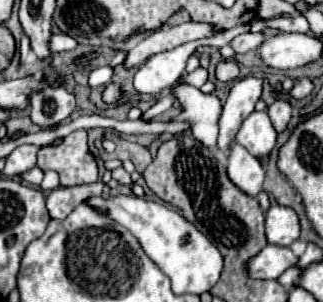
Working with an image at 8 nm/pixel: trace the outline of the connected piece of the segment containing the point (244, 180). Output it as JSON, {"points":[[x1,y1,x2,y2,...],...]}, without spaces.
{"points":[[234,145,228,159,228,177,246,195,256,197,258,191,262,189,266,169,264,169,264,163,258,161,258,157,254,157,252,153,246,153,242,145]]}

